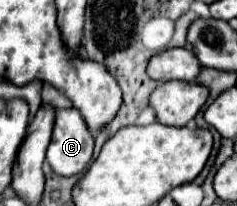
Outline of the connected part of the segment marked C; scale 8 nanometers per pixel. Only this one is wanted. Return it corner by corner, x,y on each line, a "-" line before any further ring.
57,110
47,162
59,176
73,176
87,168
93,158
93,136
79,110

